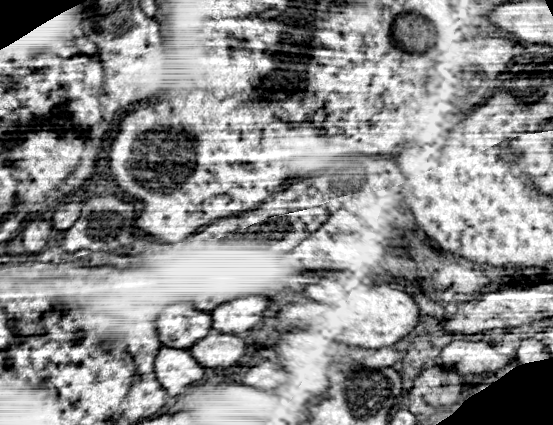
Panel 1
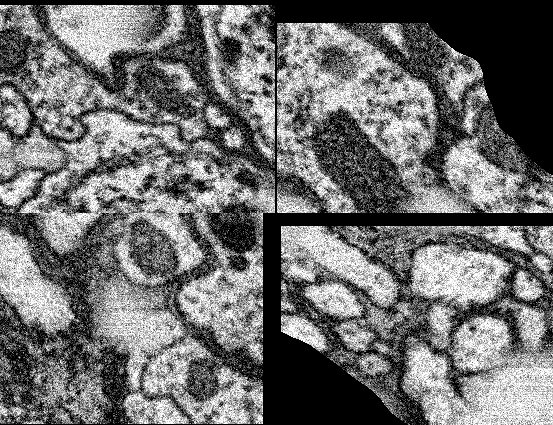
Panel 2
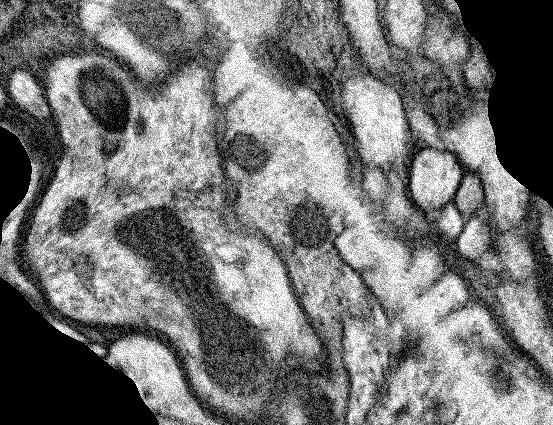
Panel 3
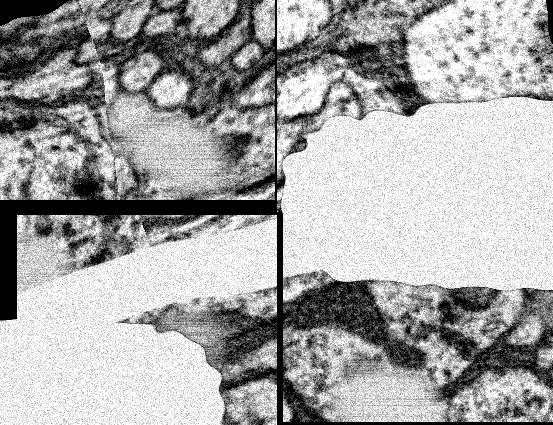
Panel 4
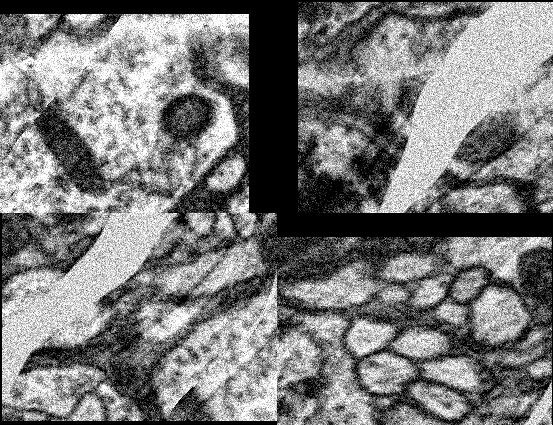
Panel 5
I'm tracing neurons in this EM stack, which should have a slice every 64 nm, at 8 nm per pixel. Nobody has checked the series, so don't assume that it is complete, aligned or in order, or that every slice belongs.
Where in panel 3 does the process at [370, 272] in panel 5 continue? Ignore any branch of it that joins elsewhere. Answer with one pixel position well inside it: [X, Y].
[523, 315]

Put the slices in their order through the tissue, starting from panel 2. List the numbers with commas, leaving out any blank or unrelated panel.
2, 3, 4, 1, 5

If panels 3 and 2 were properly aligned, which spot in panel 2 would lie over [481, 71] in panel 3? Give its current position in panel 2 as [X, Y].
[366, 364]

